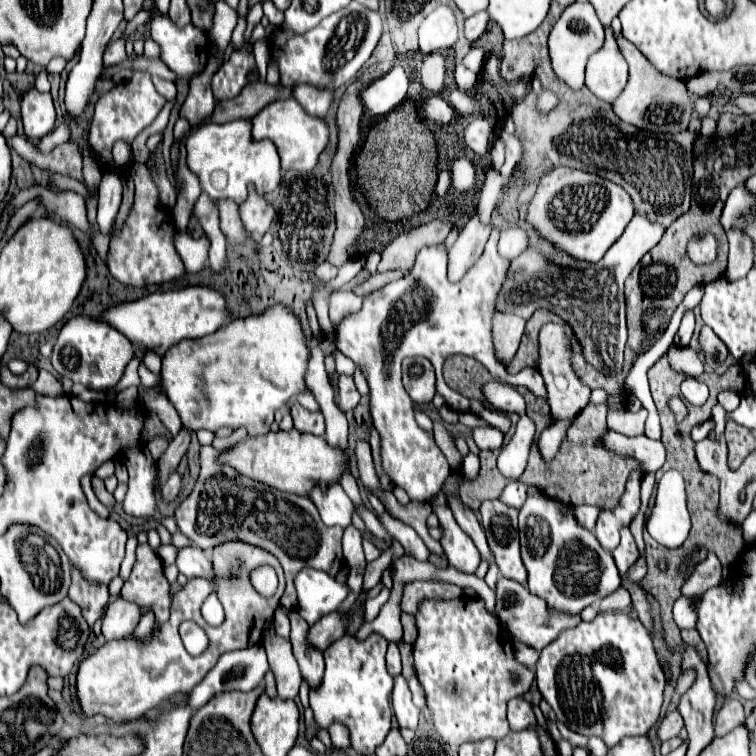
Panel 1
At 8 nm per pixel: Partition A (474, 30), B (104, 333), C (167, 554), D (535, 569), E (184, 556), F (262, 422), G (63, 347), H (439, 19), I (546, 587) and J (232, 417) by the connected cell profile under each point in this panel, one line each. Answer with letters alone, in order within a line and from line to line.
A
B G
C
D I
E
F J
H

